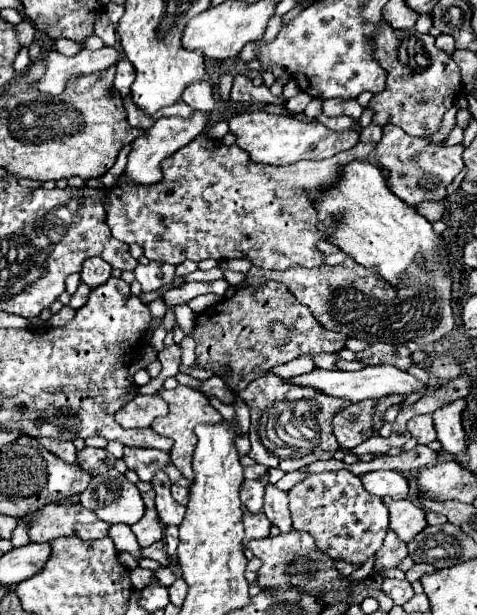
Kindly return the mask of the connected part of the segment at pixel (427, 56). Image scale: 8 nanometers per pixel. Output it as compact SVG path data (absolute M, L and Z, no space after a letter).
M385 20L375 34L375 58L387 70L385 90L373 94L369 106L379 126L397 124L411 136L431 136L439 130L443 114L453 106L453 100L461 92L461 72L455 60L435 46L431 34L419 34L413 30L393 30Z

